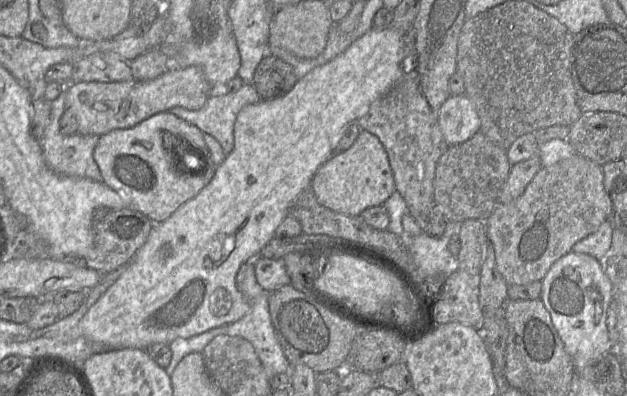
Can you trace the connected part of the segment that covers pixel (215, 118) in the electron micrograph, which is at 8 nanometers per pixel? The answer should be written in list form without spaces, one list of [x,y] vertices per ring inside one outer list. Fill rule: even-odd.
[[[251,83],[244,84],[234,93],[210,95],[204,106],[198,110],[174,107],[168,111],[212,135],[228,155],[234,148],[234,125],[239,111],[244,106],[261,100]]]

